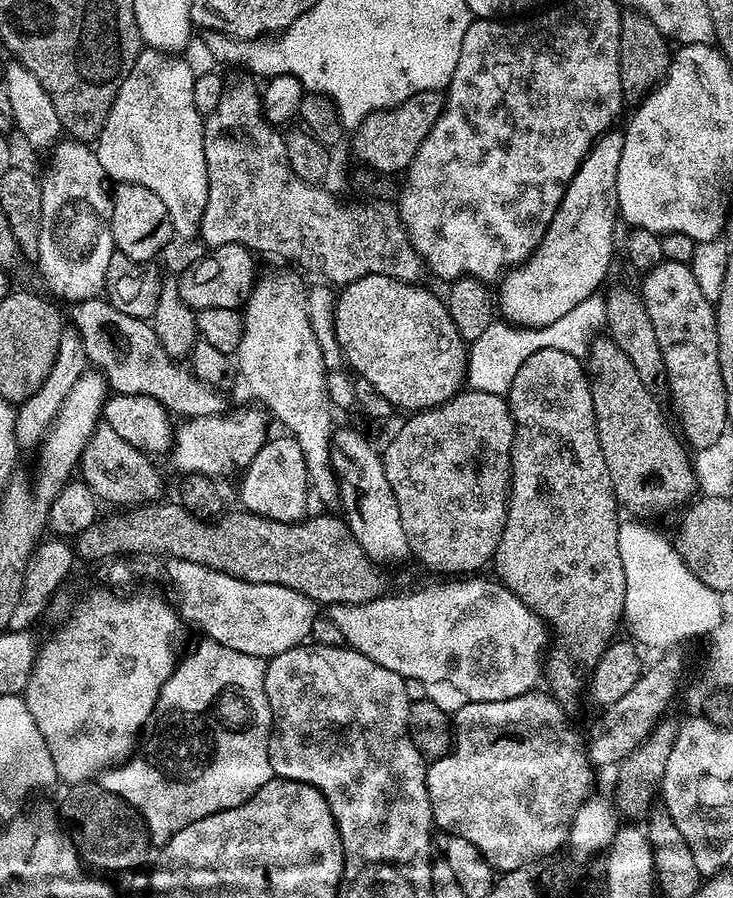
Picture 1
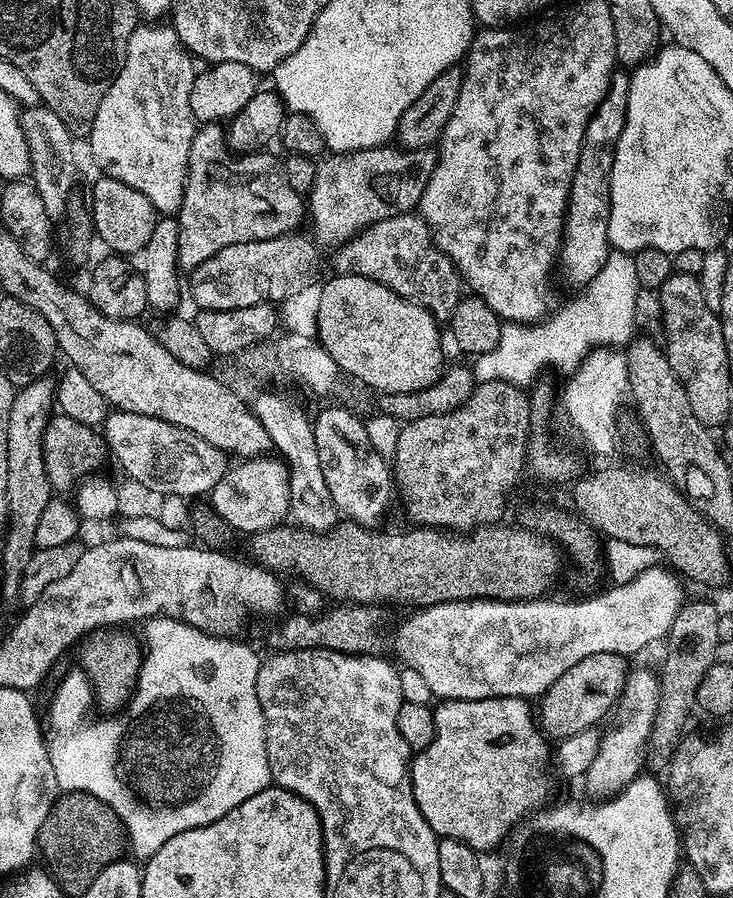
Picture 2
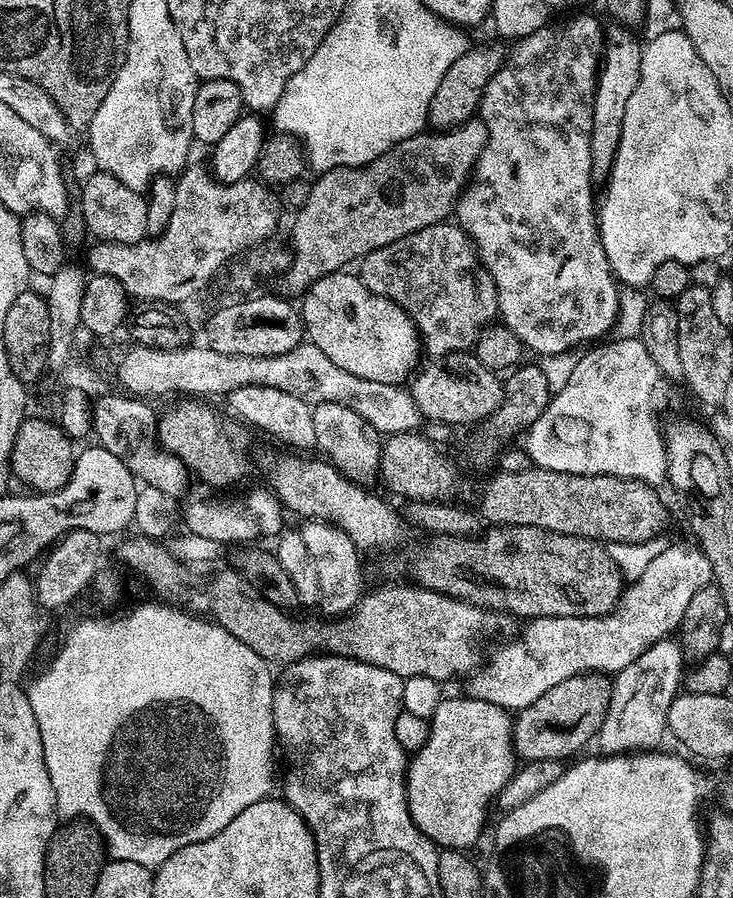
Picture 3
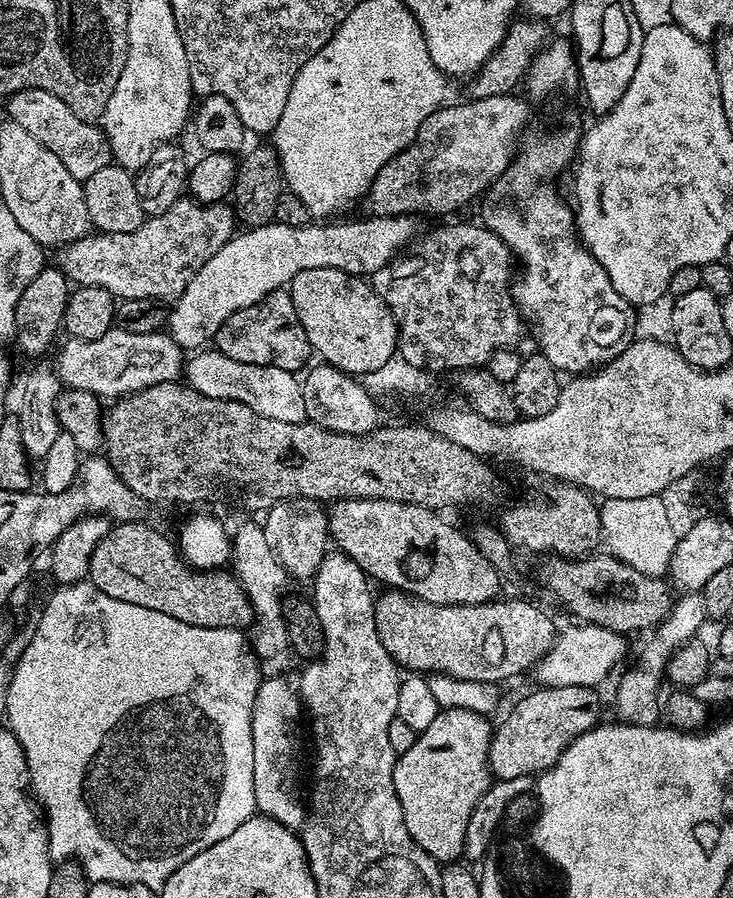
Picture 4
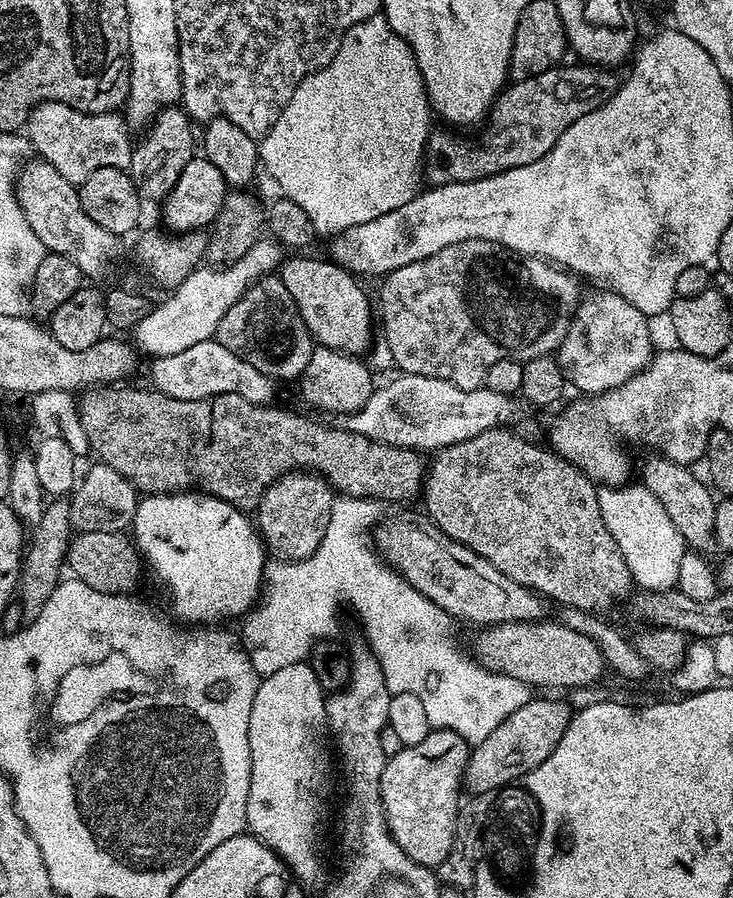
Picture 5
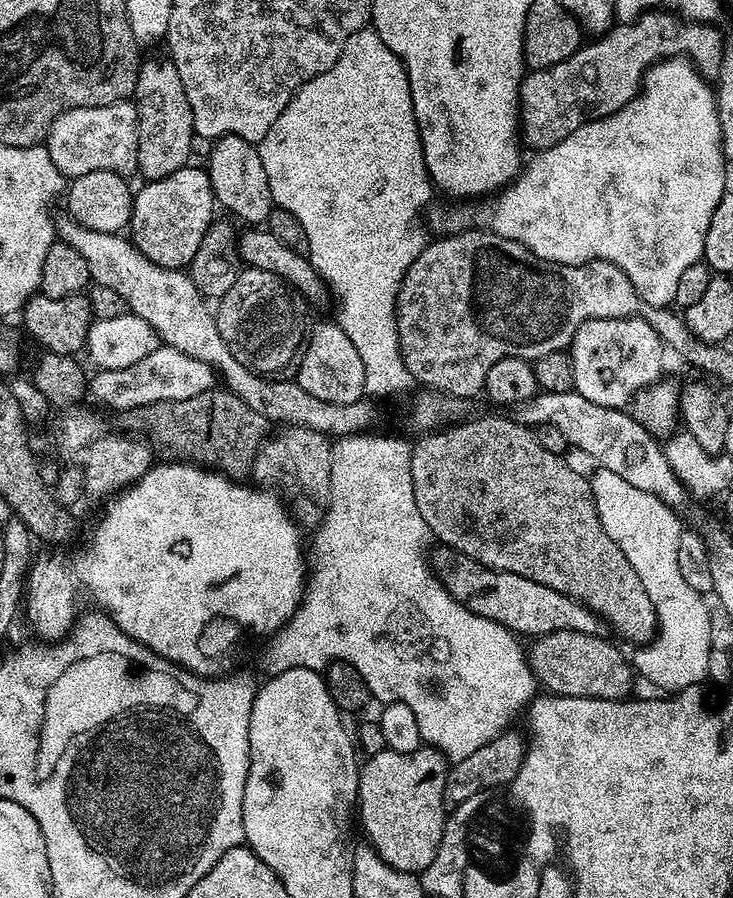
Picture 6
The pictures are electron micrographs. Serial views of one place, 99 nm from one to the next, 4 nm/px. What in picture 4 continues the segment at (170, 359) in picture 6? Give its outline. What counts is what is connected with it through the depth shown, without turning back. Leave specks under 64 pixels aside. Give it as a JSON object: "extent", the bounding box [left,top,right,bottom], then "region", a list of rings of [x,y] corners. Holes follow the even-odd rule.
{"extent":[186,350,308,423],"region":[[[200,350],[196,356],[187,361],[186,379],[187,387],[196,392],[206,394],[206,398],[218,398],[219,400],[233,400],[242,402],[258,414],[266,414],[266,418],[278,418],[278,422],[305,423],[308,420],[306,414],[306,401],[302,399],[302,380],[295,372],[287,372],[273,364],[251,364],[250,362],[238,362],[219,350]]]}

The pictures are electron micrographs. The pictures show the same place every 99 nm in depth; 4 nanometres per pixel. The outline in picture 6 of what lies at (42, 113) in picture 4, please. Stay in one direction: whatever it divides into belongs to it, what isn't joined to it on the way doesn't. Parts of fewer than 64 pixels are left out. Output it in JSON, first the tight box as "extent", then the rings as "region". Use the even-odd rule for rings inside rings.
{"extent":[46,99,138,178],"region":[[[131,99],[106,106],[71,108],[52,123],[46,137],[50,162],[66,178],[90,174],[94,170],[110,170],[119,176],[132,178],[138,168],[138,114]]]}

